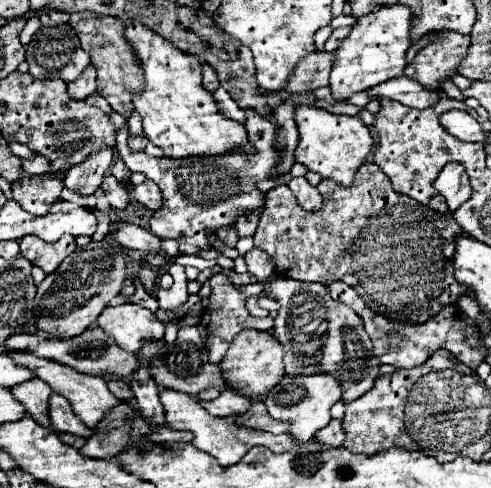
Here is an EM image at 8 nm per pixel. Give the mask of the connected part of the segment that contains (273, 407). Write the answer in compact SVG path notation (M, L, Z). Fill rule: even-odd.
M309 375L309 377L283 377L279 385L275 385L265 397L267 411L273 419L287 421L289 435L297 443L307 443L315 437L315 433L331 421L329 409L341 399L341 385L333 375Z

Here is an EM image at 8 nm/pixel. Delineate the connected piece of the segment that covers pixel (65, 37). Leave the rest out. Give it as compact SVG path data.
M49 21L47 25L41 25L41 29L33 35L31 43L27 45L27 63L29 73L37 79L61 79L69 83L75 81L91 61L89 55L81 49L79 37L69 23Z

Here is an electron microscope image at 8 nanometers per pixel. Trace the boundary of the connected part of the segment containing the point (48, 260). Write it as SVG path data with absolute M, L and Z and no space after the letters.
M65 235L55 243L45 243L37 237L23 237L21 239L21 255L29 259L33 265L41 267L45 273L53 273L61 261L75 251L75 239Z

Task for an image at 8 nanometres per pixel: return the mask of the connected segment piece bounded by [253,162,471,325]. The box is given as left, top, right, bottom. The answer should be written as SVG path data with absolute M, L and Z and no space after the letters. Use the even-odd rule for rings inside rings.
M457 162L445 165L434 187L447 199L445 215L423 207L407 195L395 193L375 163L363 163L351 187L319 189L323 207L317 213L287 213L285 225L273 225L273 207L265 207L253 237L255 247L273 257L281 277L311 283L345 281L365 299L373 313L407 325L421 325L445 305L455 305L459 297L469 295L469 289L453 275L455 237L463 233L453 213L471 197L463 165Z

